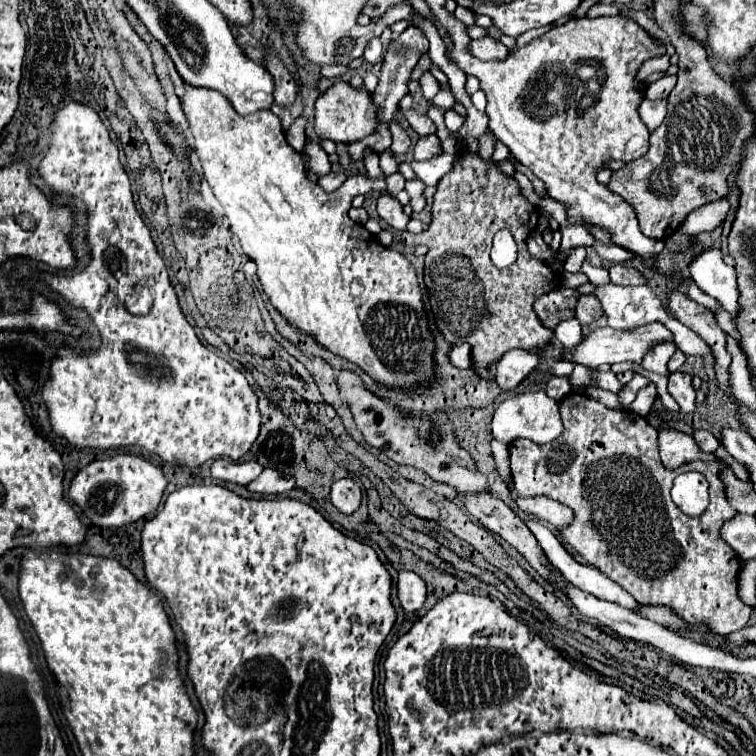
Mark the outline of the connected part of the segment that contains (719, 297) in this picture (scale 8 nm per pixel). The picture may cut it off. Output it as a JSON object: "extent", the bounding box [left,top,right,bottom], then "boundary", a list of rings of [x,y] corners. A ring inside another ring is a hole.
{"extent":[690,249,740,317],"boundary":[[[718,249],[704,251],[700,257],[696,257],[690,263],[690,275],[700,291],[716,299],[732,317],[738,315],[740,291],[736,285],[736,271],[734,267],[724,265],[722,253]]]}

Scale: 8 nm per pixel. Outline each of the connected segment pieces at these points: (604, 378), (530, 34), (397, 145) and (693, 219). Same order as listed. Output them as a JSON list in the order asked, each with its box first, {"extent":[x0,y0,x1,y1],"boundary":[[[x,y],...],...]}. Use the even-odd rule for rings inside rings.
[{"extent":[594,371,624,393],"boundary":[[[594,371],[594,375],[596,375],[596,381],[598,381],[600,389],[608,389],[608,391],[612,391],[612,393],[620,393],[622,387],[624,387],[624,385],[616,379],[616,375],[614,375],[612,371],[608,371],[608,373]]]},{"extent":[511,25,552,52],"boundary":[[[548,25],[548,27],[540,27],[540,29],[532,29],[532,31],[526,31],[517,38],[516,45],[514,49],[511,50],[511,52],[516,51],[516,49],[519,49],[520,47],[530,43],[530,41],[532,41],[534,38],[544,35],[544,33],[546,33],[550,27],[552,27],[552,25]]]},{"extent":[390,119,410,155],"boundary":[[[396,119],[390,121],[390,133],[392,133],[392,147],[390,147],[392,155],[404,155],[404,153],[408,151],[408,147],[410,147],[410,137],[408,137],[408,133],[398,125]]]},{"extent":[680,199,730,235],"boundary":[[[718,199],[718,201],[704,205],[704,207],[698,207],[696,211],[692,211],[688,215],[688,219],[682,223],[680,231],[692,233],[692,235],[698,235],[704,231],[714,231],[726,219],[728,209],[730,209],[728,199]]]}]

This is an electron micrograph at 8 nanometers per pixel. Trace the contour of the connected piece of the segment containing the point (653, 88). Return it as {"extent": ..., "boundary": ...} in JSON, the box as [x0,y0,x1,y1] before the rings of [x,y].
{"extent":[646,75,676,100],"boundary":[[[676,75],[664,76],[647,87],[646,98],[650,100],[665,99],[674,89],[674,85],[676,85]]]}

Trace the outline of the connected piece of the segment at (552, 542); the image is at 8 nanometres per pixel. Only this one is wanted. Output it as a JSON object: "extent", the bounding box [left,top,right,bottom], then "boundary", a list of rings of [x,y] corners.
{"extent":[524,519,638,613],"boundary":[[[528,519],[524,521],[526,527],[534,533],[534,537],[538,539],[538,543],[542,545],[546,557],[550,557],[550,563],[578,589],[610,601],[610,603],[618,603],[620,607],[638,613],[638,603],[634,601],[634,597],[630,597],[620,585],[616,585],[614,581],[610,581],[604,573],[598,573],[598,569],[594,569],[592,565],[582,565],[578,563],[556,539],[556,535],[540,521],[536,519]]]}

